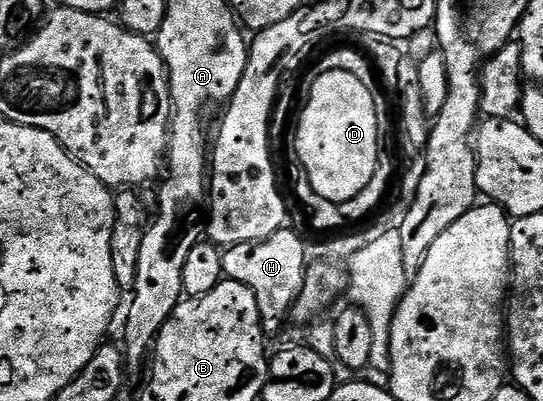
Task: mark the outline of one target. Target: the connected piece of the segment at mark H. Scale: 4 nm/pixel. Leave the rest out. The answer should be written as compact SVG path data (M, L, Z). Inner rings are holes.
M285 228L261 242L238 244L223 251L224 278L230 282L246 284L246 288L254 292L254 300L258 300L260 325L268 332L278 329L284 318L286 322L291 315L292 305L296 302L304 274L310 265L310 257L304 251L304 242L299 238L301 235L293 230Z

